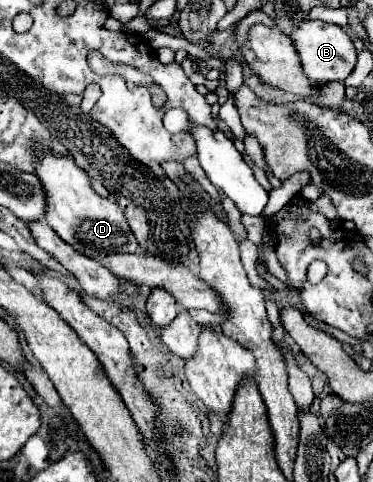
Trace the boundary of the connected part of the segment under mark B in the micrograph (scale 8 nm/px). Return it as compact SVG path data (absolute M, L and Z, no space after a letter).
M302 21L296 25L296 31L292 33L294 47L300 55L302 67L306 75L316 83L332 83L332 81L344 81L354 65L356 65L356 49L346 31L334 23L324 21Z

